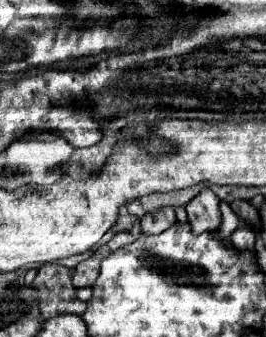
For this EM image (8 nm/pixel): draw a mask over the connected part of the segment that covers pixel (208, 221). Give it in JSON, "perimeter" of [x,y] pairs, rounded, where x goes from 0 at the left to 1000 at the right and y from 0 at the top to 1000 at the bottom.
{"perimeter":[[[763,561],[741,585],[726,585],[695,626],[711,638],[711,662],[726,691],[771,691],[808,685],[831,668],[831,626],[823,626],[823,591],[793,561]]]}

